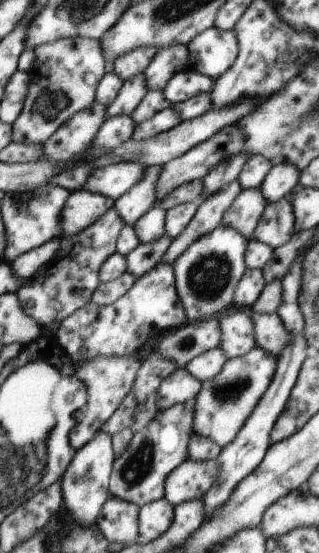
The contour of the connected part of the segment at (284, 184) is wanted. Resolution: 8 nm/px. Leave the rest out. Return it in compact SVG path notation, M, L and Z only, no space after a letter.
M273 165L258 187L266 203L280 201L290 194L292 188L299 183L299 175L300 172L294 166Z

